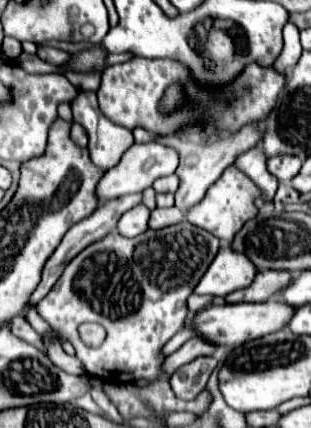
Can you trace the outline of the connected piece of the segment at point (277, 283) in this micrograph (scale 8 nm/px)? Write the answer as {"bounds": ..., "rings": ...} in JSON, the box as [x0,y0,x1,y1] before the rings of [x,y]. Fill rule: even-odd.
{"bounds":[225,270,292,304],"rings":[[[262,270],[258,272],[256,280],[242,290],[236,290],[228,294],[225,300],[229,304],[241,302],[266,302],[268,298],[274,298],[280,290],[284,290],[292,282],[292,274],[282,270]]]}

